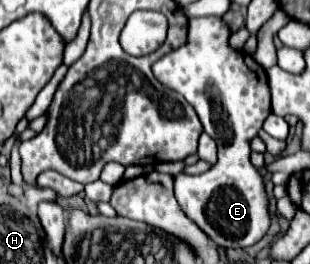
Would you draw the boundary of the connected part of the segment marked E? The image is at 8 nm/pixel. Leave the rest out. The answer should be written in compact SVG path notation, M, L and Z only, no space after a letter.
M200 16L190 18L186 44L176 48L174 52L160 58L154 66L154 78L168 86L174 92L180 92L196 110L204 132L214 138L218 144L218 162L200 176L174 176L174 196L192 222L200 226L200 230L222 248L248 248L256 244L270 228L270 212L268 212L268 194L262 182L262 174L250 162L250 140L260 132L264 120L270 114L270 90L264 68L242 50L230 46L230 26L218 16Z

